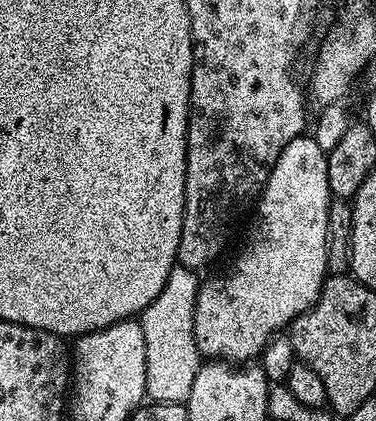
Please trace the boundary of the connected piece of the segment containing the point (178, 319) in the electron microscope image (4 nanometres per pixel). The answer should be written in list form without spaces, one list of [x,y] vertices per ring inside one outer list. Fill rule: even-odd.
[[[180,265],[173,267],[159,297],[139,316],[143,342],[147,344],[145,394],[154,403],[185,403],[191,385],[195,385],[195,373],[199,373],[203,362],[195,343],[195,303],[201,284],[198,272]]]

